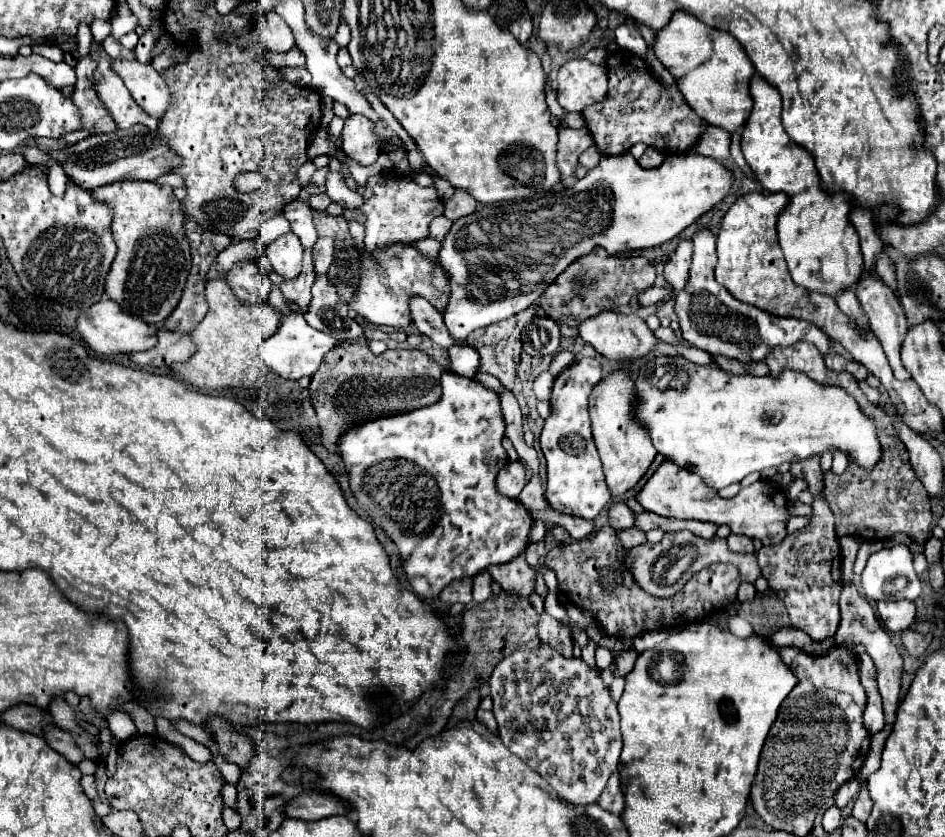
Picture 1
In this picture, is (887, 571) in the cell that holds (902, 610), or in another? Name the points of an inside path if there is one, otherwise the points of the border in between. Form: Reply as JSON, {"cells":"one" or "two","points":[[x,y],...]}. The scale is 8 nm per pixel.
{"cells":"two","points":[[875,605],[879,601],[909,600],[916,602]]}

